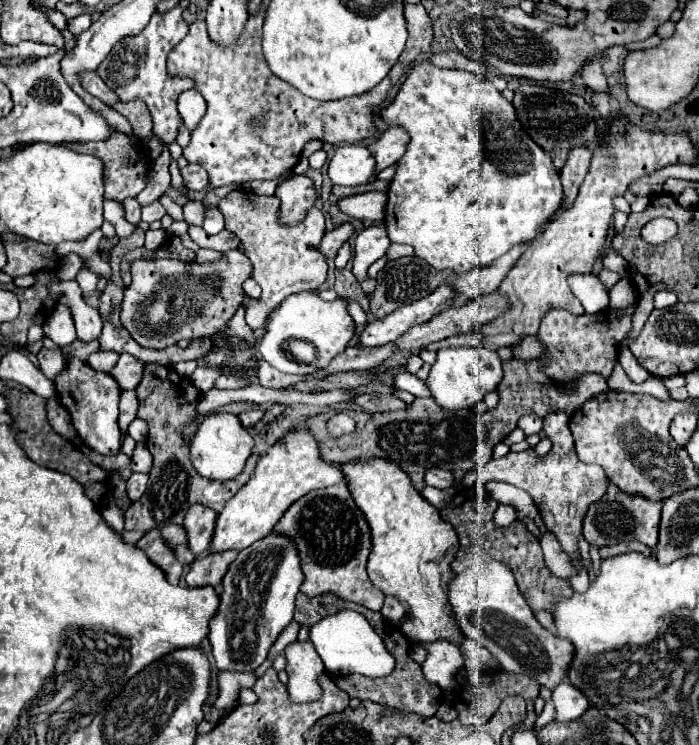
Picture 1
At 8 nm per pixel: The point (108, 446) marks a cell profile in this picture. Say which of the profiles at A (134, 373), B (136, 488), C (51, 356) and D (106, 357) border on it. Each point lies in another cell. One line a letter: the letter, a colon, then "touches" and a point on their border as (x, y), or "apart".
A: touches (116, 380)
B: apart
C: touches (61, 370)
D: touches (96, 369)

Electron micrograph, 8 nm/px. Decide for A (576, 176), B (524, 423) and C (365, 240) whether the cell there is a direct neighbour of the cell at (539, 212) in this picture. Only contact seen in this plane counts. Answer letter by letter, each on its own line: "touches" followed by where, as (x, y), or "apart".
A: touches (562, 189)
B: apart
C: touches (387, 231)

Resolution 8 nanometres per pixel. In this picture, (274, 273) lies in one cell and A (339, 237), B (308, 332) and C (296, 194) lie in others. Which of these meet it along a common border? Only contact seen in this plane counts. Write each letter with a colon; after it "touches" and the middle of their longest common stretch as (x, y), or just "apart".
A: touches (318, 247)
B: touches (290, 295)
C: touches (279, 214)

